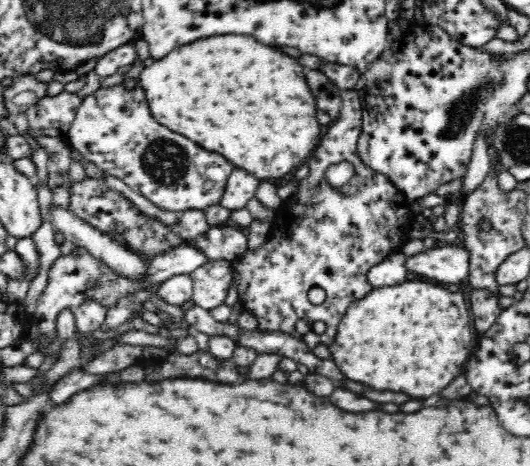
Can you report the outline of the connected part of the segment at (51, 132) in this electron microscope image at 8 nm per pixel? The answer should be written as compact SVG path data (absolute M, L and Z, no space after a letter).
M67 91L44 96L25 112L30 130L38 137L65 137L81 101L77 93Z

